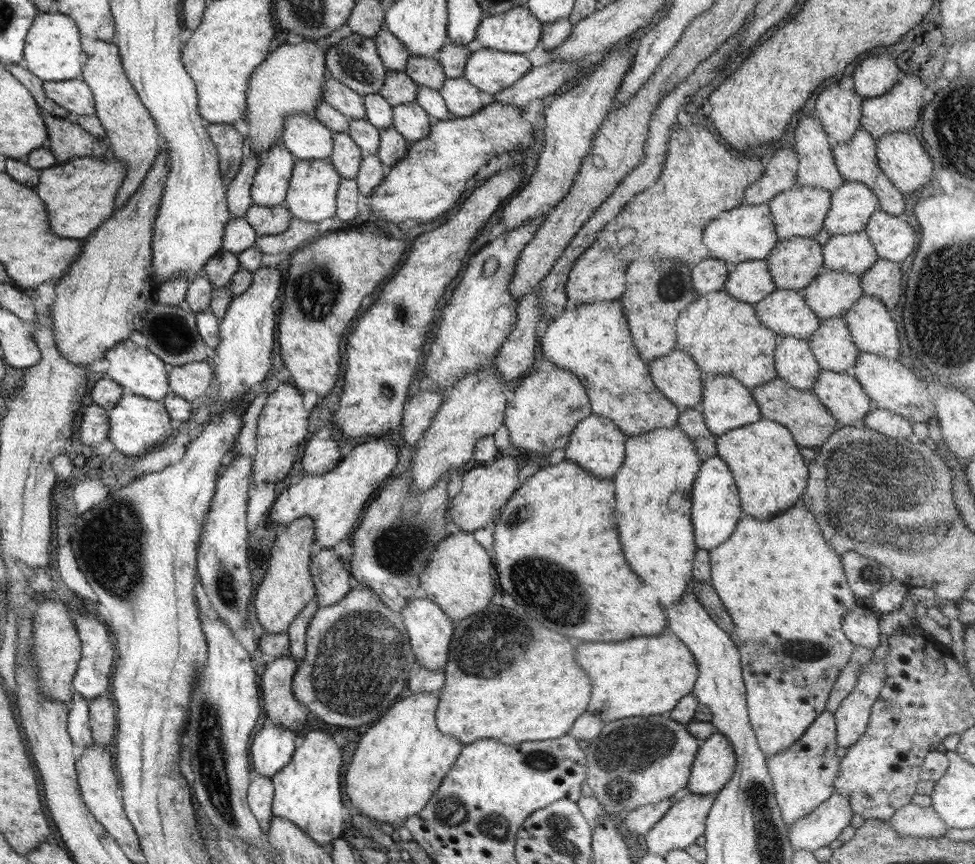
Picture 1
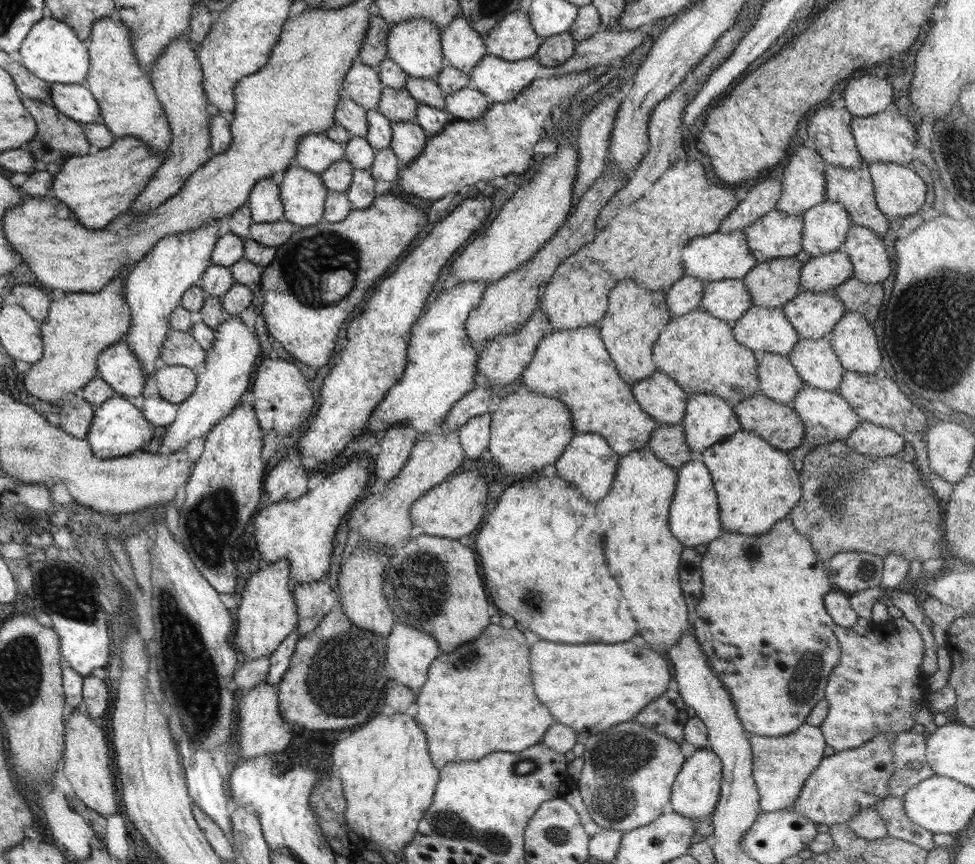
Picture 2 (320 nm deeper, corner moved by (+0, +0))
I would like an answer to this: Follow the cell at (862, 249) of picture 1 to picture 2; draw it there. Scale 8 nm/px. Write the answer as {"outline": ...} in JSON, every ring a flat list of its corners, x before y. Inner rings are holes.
{"outline":[[831,252,809,259,800,271,801,290,826,292,852,278,853,266,845,252]]}

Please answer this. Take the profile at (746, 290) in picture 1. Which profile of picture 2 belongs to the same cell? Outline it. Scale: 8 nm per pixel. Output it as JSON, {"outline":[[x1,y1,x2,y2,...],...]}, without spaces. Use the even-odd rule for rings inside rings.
{"outline":[[726,278,705,284,701,307,718,320,737,321,750,307,751,296,740,278]]}

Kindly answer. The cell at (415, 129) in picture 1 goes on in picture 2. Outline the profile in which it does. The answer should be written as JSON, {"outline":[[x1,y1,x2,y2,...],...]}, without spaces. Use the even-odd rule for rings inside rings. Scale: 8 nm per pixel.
{"outline":[[391,121,391,129,393,137,389,147,402,164,411,164,422,154,429,134,417,122]]}

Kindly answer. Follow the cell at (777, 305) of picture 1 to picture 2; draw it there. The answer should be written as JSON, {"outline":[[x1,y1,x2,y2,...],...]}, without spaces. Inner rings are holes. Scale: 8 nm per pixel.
{"outline":[[751,306,731,330,742,346,757,355,771,352,787,357,800,340,781,307]]}

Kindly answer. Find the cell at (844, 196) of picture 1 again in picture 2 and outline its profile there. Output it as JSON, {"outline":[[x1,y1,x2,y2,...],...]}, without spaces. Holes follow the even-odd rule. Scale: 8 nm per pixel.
{"outline":[[824,201,802,214,802,250,811,258,839,250,853,225,839,202]]}

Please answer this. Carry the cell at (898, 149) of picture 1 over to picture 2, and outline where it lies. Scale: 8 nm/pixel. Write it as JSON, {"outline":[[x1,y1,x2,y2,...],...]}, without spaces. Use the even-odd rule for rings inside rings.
{"outline":[[874,162,869,163,868,168,873,182,876,206,882,215,886,215,890,221,896,221,914,213,921,213,921,206,926,198,926,184,913,171,911,165,900,166,893,162]]}

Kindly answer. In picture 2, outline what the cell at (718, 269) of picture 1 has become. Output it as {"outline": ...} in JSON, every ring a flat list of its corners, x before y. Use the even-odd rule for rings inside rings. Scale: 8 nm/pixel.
{"outline":[[684,275,677,280,665,294,665,301,671,316,676,318,699,308,706,282,693,276]]}

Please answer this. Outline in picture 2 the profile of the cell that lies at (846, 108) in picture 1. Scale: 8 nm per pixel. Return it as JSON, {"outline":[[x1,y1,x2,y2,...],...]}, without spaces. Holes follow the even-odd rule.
{"outline":[[832,105,816,108,810,118,806,126,809,140,827,164,848,170,858,170,862,166,863,158,851,131,852,119,846,107,836,109]]}

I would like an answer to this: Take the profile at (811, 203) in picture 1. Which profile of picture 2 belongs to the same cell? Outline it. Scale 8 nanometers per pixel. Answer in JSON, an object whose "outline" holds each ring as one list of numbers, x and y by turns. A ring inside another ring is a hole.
{"outline":[[772,210,743,229,746,244,755,260,762,263,797,255,802,250,801,217]]}

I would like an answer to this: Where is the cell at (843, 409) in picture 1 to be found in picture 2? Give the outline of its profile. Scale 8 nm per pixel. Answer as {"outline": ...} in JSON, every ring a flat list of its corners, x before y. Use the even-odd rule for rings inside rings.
{"outline":[[805,384,802,389,798,391,794,404,791,406,794,413,802,419,804,425,804,443,808,443,812,449,826,446,834,441,842,441,854,432,854,430,861,424,860,417,854,413,852,407,846,402,840,392,828,392,827,390,820,390,808,384]]}

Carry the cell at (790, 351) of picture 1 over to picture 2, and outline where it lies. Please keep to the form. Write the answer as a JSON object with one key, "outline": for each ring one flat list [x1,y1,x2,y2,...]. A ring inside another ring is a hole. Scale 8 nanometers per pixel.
{"outline":[[759,354,757,373,759,392,786,406,794,404,798,391,805,385,787,357,779,354]]}

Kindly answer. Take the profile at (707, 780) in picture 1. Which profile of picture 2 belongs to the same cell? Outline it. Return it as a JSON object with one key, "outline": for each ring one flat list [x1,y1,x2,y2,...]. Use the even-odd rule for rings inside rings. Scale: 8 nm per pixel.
{"outline":[[709,748,696,749,694,754,683,762,673,782,669,809,686,818,708,818,715,811,719,801,722,775,722,763,718,755]]}

